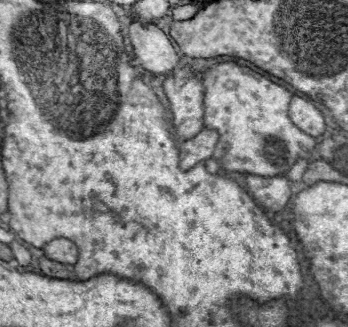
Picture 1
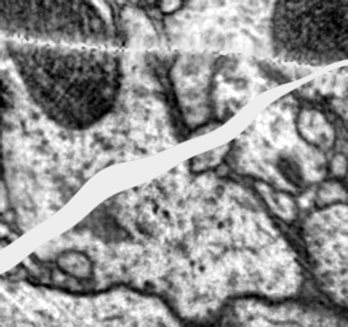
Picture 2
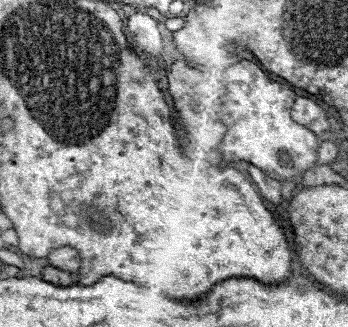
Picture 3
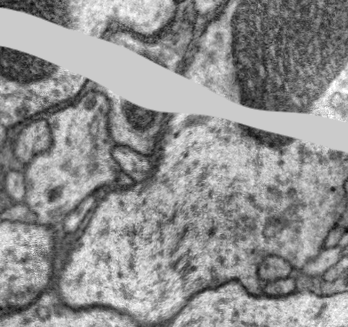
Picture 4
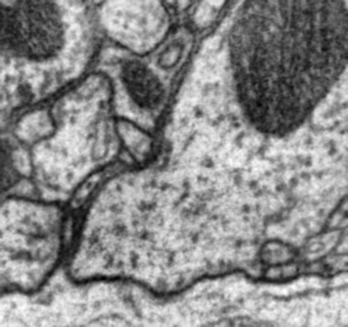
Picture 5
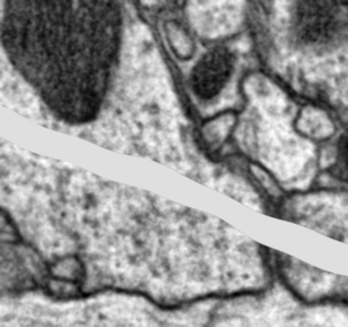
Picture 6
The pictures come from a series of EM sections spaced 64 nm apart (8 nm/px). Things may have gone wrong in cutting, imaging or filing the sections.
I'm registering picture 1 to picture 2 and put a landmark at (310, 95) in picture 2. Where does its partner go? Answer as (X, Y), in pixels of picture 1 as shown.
(303, 92)

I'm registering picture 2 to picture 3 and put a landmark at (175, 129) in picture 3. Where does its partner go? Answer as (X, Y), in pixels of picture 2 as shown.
(176, 113)

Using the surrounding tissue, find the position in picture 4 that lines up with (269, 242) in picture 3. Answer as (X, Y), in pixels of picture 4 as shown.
(73, 271)

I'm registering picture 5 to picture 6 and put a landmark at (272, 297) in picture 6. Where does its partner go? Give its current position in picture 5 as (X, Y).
(69, 283)

